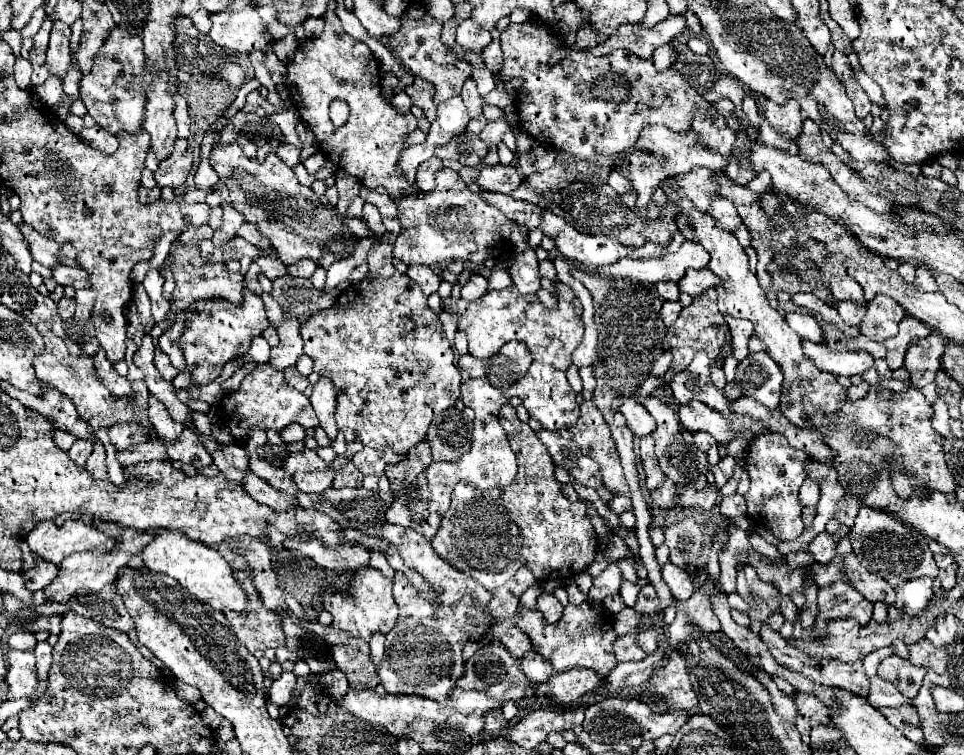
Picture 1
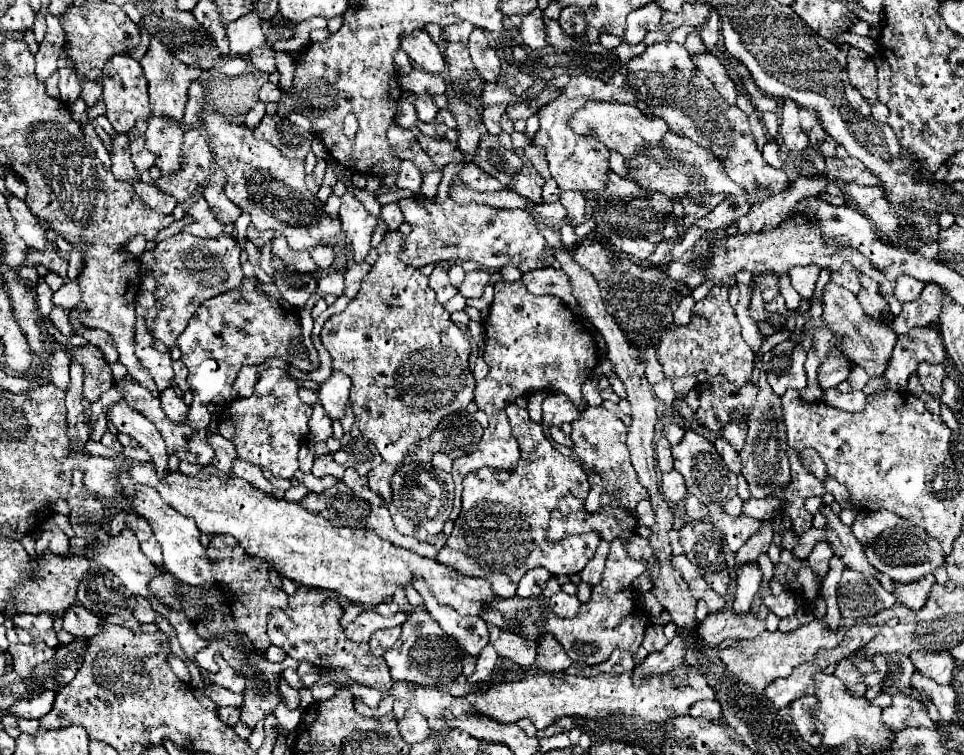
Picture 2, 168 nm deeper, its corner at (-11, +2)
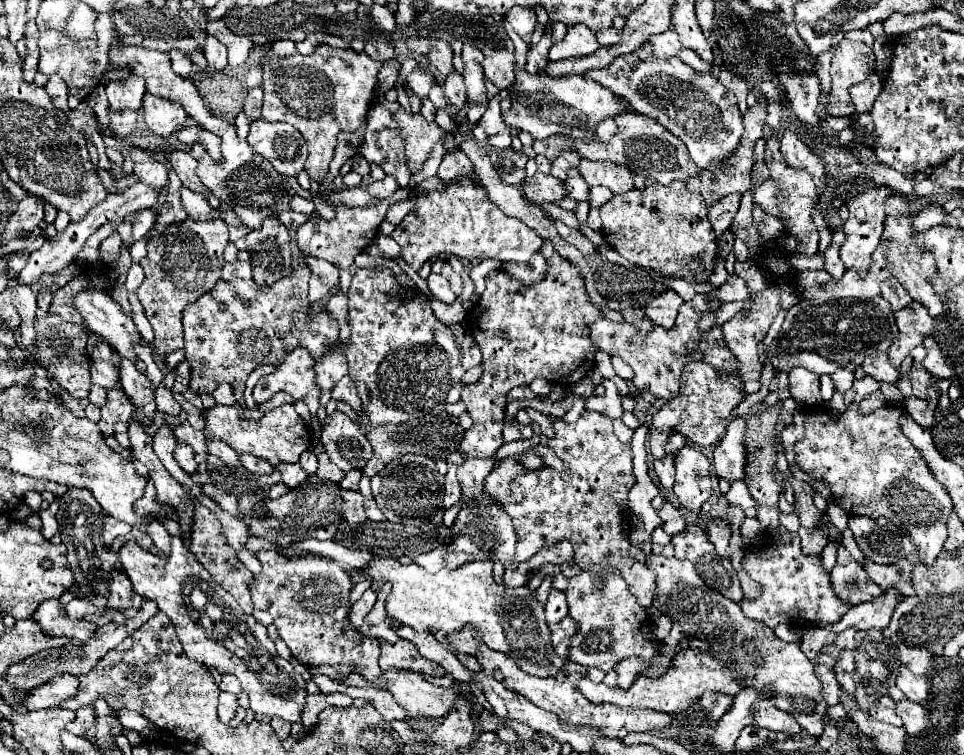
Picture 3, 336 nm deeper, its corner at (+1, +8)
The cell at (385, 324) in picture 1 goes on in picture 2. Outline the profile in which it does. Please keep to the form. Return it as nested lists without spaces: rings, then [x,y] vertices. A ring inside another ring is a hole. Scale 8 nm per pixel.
[[[390,231],[384,237],[378,245],[380,257],[372,271],[364,277],[358,297],[348,303],[346,311],[332,315],[322,329],[322,343],[332,355],[332,369],[338,369],[352,379],[350,399],[356,425],[360,433],[378,447],[382,459],[390,465],[400,463],[410,451],[414,451],[418,441],[426,439],[442,419],[464,411],[466,405],[472,403],[476,387],[468,363],[472,345],[466,333],[458,329],[442,303],[438,303],[428,285],[428,277],[398,259],[402,243],[404,237],[398,231]]]

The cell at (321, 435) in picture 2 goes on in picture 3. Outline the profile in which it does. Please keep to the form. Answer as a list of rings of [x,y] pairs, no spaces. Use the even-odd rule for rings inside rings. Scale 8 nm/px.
[[[294,349],[276,371],[264,375],[254,387],[254,399],[257,403],[263,403],[283,390],[294,399],[302,399],[310,413],[316,415],[320,407],[320,393],[314,385],[314,359],[306,349]]]

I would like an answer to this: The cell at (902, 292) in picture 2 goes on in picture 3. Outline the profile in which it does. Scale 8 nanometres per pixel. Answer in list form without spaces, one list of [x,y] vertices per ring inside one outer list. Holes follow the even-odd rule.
[[[884,281],[882,283],[882,297],[892,305],[894,311],[906,307],[912,301],[910,295],[906,293],[906,289],[896,281]]]

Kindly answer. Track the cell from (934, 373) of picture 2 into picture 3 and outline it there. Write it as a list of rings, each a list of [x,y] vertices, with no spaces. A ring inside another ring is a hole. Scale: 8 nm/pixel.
[[[916,363],[914,369],[910,369],[910,379],[912,379],[912,389],[914,389],[914,397],[926,397],[926,387],[932,383],[932,375],[924,369],[922,363]]]

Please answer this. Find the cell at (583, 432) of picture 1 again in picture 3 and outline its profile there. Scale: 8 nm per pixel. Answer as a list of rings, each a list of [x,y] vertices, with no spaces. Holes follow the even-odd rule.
[[[582,413],[576,423],[562,419],[552,423],[556,435],[548,447],[568,463],[568,471],[554,471],[550,467],[530,473],[514,459],[500,461],[494,473],[484,479],[484,489],[506,509],[512,517],[518,537],[514,561],[526,561],[542,547],[560,539],[570,539],[574,545],[574,561],[584,571],[602,573],[606,567],[622,571],[630,593],[648,609],[654,597],[654,569],[638,563],[630,555],[628,533],[632,531],[632,511],[628,507],[628,491],[636,479],[632,475],[632,449],[618,441],[612,431],[612,419],[602,413]]]

